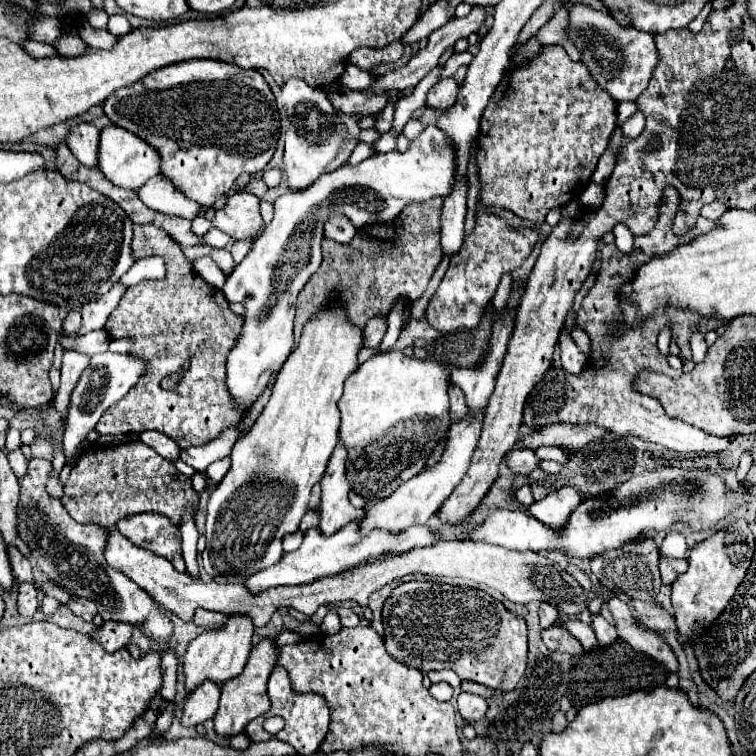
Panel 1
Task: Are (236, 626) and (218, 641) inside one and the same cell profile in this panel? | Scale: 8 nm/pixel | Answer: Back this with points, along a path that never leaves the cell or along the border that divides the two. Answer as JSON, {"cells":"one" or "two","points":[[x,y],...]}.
{"cells":"one","points":[[230,636]]}

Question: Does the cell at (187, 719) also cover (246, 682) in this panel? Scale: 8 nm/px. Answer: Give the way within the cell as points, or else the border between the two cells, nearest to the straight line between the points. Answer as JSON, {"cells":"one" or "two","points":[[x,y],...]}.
{"cells":"two","points":[[212,720],[216,717],[217,709],[219,708],[220,686]]}

